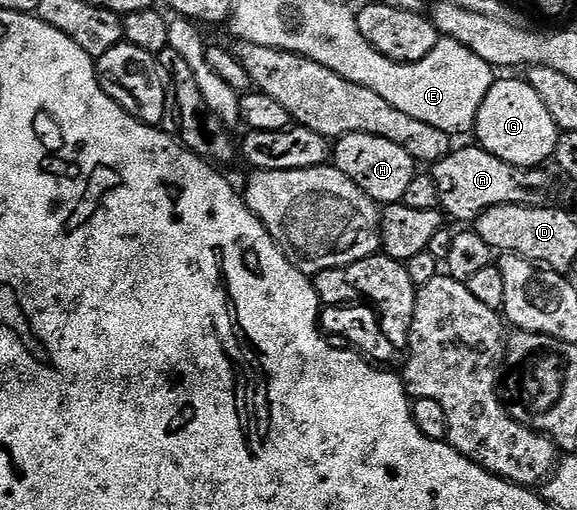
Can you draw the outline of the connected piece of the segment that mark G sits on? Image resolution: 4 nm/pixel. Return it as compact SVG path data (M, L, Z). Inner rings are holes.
M495 79L488 90L484 102L478 111L478 120L473 131L478 132L477 143L496 158L514 165L516 168L536 168L545 165L554 155L554 147L560 135L560 129L548 114L548 106L540 102L540 94L532 90L525 79Z

